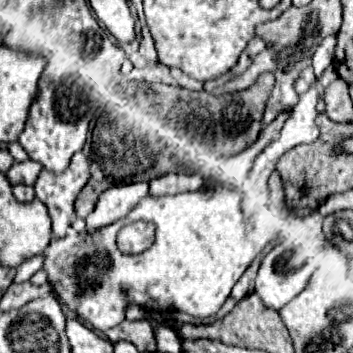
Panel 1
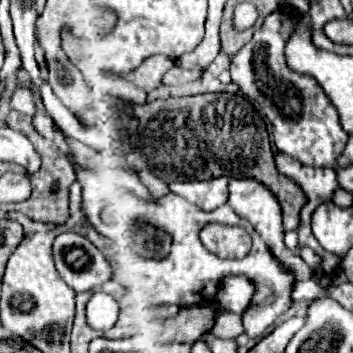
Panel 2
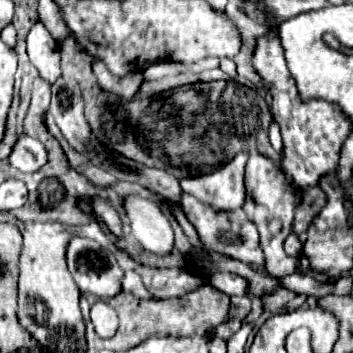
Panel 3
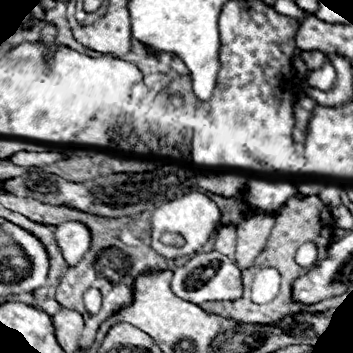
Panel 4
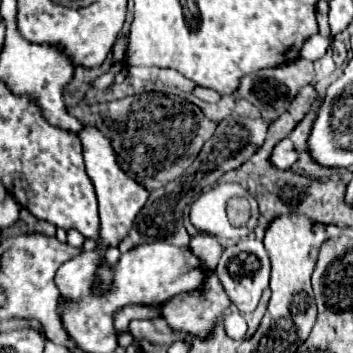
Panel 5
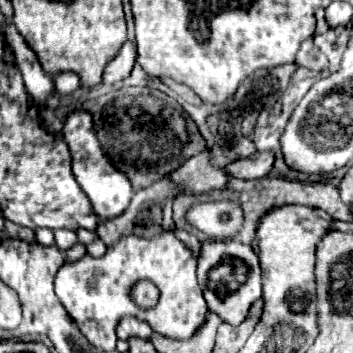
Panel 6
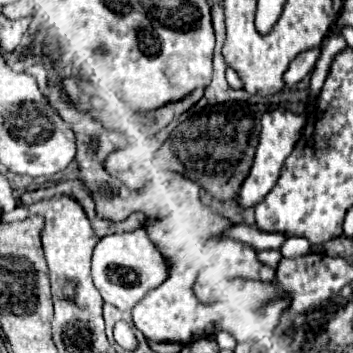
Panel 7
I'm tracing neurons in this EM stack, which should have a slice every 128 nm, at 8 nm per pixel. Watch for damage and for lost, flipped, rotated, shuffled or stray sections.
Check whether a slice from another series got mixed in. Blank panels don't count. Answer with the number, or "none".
none

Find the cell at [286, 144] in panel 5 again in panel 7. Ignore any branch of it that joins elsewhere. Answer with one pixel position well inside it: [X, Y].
[129, 164]

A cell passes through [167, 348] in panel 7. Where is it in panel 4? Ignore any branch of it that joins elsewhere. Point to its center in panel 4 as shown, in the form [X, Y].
[254, 232]

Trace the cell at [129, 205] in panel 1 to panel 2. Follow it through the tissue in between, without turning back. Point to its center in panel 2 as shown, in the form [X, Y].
[251, 200]

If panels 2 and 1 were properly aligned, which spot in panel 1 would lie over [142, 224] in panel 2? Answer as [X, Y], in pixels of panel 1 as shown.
[214, 222]

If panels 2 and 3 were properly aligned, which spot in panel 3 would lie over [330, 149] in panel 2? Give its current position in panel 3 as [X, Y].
[323, 143]

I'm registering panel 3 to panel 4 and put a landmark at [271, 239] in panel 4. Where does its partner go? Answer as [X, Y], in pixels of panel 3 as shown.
[176, 302]

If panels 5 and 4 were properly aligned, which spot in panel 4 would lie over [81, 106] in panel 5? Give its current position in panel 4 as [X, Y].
[182, 69]

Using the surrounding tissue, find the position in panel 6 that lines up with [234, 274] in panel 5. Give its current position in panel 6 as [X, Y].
[224, 283]

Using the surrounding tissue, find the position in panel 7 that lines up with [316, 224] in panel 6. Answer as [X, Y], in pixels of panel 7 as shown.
[32, 222]

